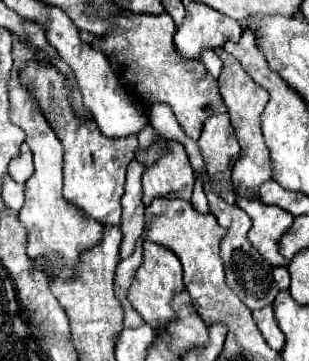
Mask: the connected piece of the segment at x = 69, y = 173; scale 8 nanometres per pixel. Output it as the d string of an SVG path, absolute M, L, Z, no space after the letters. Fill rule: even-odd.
M26 67L22 73L24 83L32 89L32 95L38 99L48 123L52 125L56 137L64 147L64 199L80 207L88 217L96 219L102 225L120 225L120 199L124 195L126 167L132 161L132 155L138 147L138 137L128 139L108 139L100 135L96 121L88 113L80 117L72 111L68 103L68 79L60 75L54 67Z

